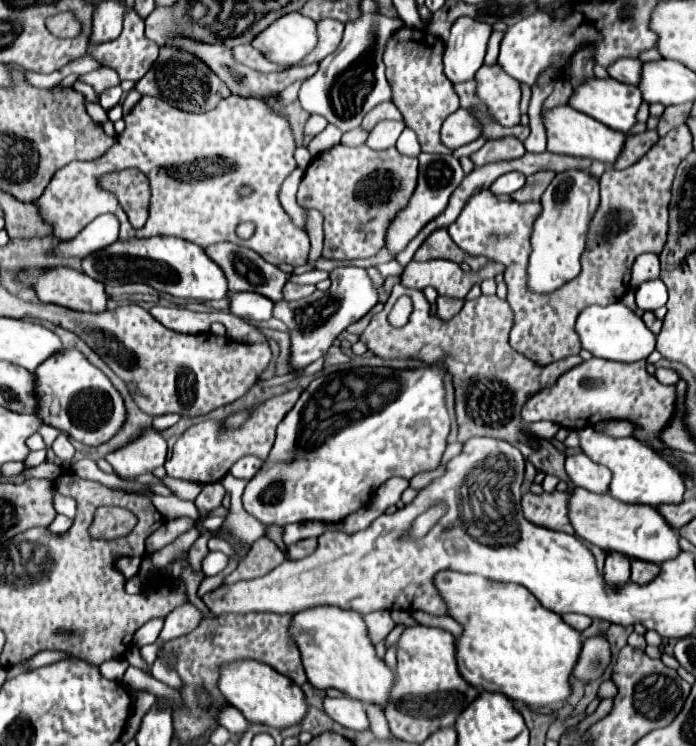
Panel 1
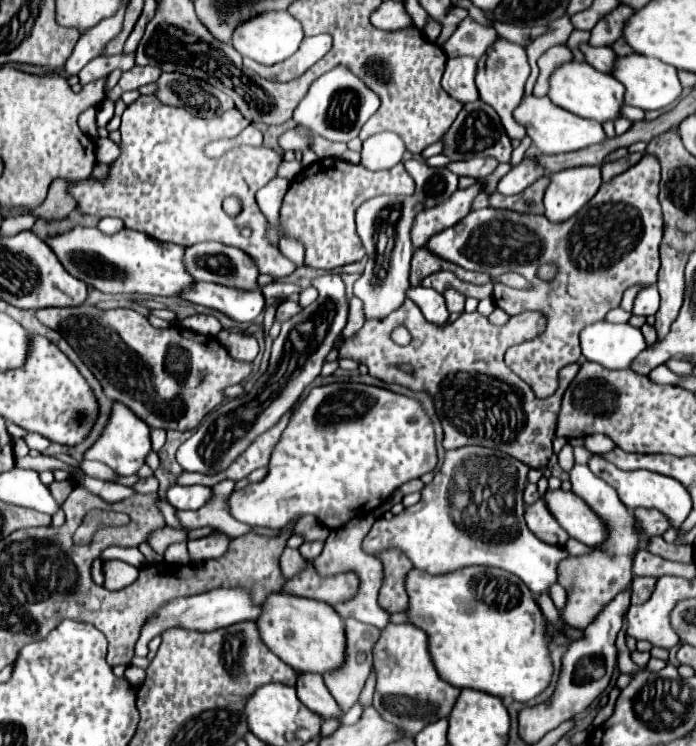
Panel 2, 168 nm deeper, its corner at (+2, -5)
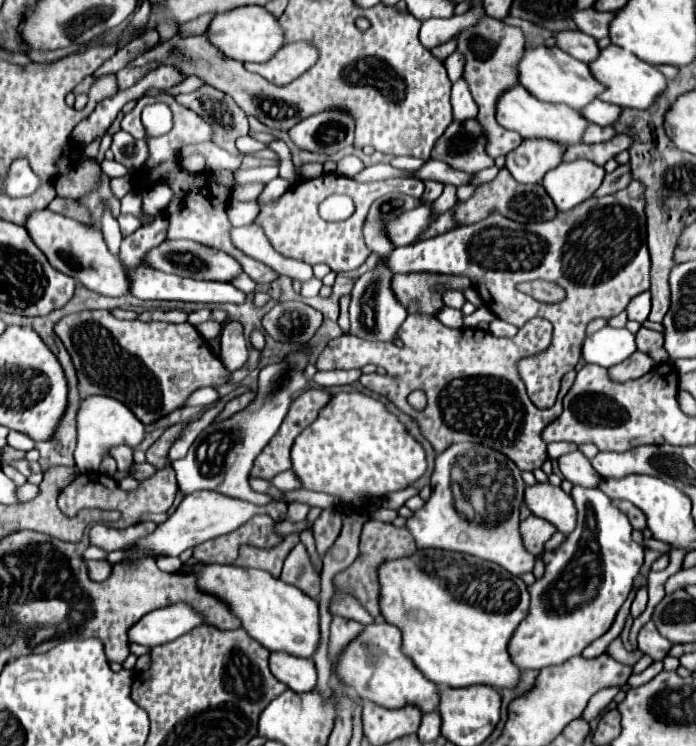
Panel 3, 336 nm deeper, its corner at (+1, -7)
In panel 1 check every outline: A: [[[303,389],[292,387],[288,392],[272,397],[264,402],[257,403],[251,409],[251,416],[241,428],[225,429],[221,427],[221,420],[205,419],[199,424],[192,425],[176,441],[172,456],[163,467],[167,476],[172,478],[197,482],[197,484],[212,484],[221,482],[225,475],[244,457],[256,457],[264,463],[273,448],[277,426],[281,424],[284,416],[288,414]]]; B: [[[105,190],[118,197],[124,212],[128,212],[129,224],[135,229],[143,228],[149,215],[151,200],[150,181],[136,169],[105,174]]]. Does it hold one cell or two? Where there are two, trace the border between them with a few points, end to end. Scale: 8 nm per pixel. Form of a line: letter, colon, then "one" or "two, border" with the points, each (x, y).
A: one
B: one

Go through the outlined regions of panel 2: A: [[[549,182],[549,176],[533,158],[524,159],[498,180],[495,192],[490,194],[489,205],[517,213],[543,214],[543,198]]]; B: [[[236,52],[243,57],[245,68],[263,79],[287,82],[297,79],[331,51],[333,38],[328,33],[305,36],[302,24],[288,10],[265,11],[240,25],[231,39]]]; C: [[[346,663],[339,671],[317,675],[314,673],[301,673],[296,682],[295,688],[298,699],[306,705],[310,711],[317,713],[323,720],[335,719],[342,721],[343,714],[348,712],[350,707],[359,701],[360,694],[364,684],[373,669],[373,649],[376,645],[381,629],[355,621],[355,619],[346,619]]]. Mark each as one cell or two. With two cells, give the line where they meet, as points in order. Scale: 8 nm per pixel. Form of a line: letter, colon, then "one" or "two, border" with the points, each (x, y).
A: two, border (544, 174), (515, 194), (505, 195), (495, 192)
B: two, border (305, 36), (297, 49), (280, 62), (266, 65), (248, 57), (243, 58)
C: two, border (323, 676), (322, 680), (327, 690), (343, 713)

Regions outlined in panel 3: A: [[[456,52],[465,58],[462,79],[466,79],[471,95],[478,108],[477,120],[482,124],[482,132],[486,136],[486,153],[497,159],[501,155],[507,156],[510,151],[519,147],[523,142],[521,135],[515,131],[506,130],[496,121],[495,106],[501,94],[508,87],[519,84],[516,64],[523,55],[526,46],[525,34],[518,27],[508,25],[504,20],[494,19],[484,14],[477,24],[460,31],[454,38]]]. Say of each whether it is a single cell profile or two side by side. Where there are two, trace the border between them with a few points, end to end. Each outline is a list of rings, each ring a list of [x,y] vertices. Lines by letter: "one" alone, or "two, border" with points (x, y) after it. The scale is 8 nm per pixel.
A: one

